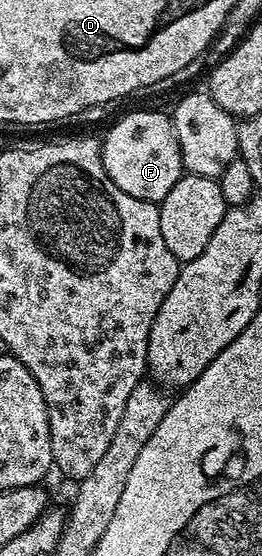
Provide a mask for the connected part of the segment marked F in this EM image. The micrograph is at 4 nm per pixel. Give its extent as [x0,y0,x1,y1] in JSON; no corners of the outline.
[101,112,183,202]

